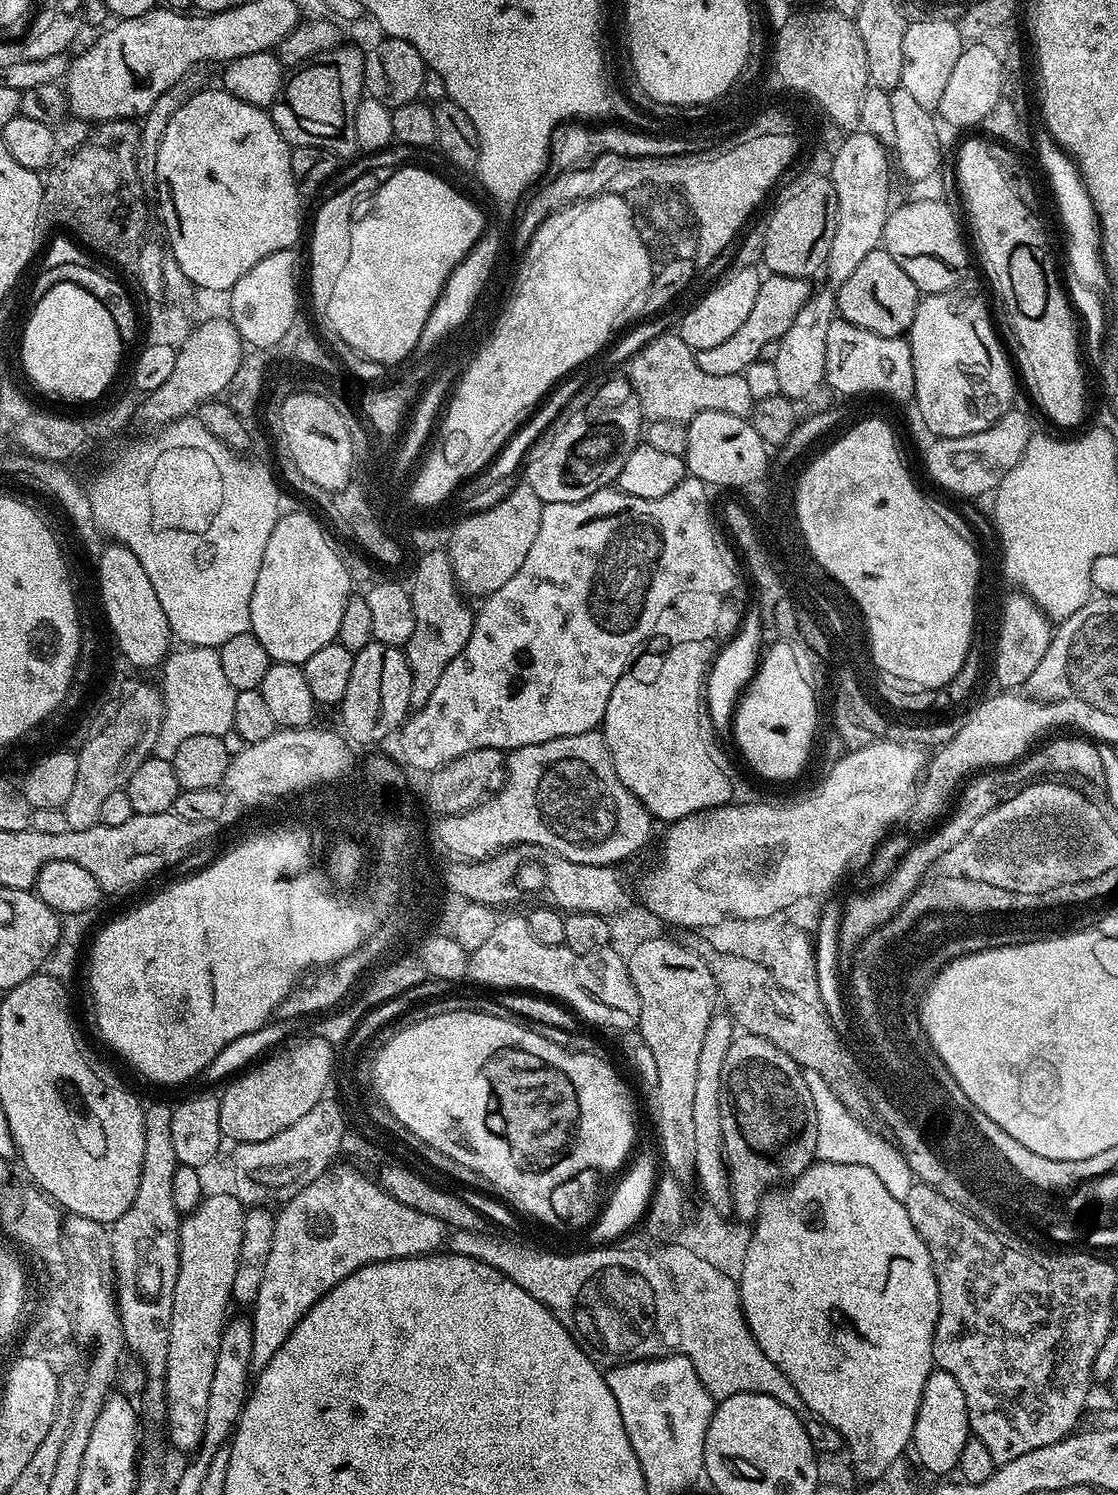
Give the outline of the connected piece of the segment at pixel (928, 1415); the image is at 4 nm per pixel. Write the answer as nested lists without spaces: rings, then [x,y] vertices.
[[[934,1370],[926,1378],[926,1386],[922,1390],[922,1402],[918,1406],[918,1414],[914,1422],[912,1431],[911,1451],[916,1451],[916,1456],[920,1459],[920,1464],[928,1472],[933,1472],[936,1478],[944,1478],[949,1474],[955,1473],[960,1463],[960,1455],[970,1438],[970,1429],[968,1427],[968,1411],[966,1410],[966,1398],[962,1394],[962,1386],[954,1382],[951,1374],[946,1374],[939,1370]]]

